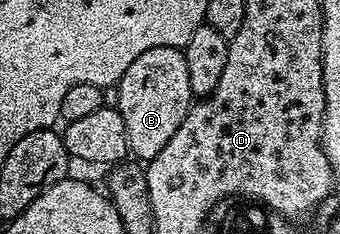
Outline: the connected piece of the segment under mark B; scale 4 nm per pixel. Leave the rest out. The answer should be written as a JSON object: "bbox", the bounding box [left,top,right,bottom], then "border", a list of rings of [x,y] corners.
{"bbox":[116,46,195,160],"border":[[[175,46],[151,48],[143,52],[143,56],[139,56],[135,64],[127,68],[127,72],[123,72],[121,81],[116,86],[119,92],[116,110],[123,116],[123,124],[127,124],[130,155],[137,160],[159,156],[159,152],[163,152],[167,145],[167,140],[171,140],[179,124],[183,124],[195,101],[191,92],[191,80],[187,80],[184,53]]]}

